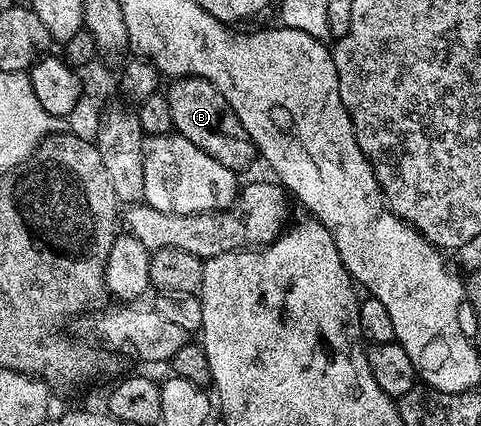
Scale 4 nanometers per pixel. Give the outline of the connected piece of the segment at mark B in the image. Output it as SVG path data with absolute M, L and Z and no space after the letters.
M186 75L173 78L169 83L172 84L166 90L166 98L175 134L186 137L186 141L198 145L202 153L210 153L214 161L226 165L231 171L243 173L252 162L257 162L257 149L248 138L246 129L242 129L242 121L238 121L234 109L228 107L226 97L222 97L210 81Z

